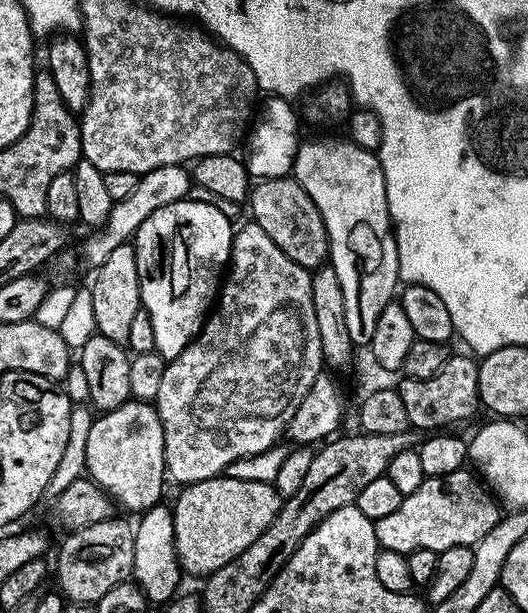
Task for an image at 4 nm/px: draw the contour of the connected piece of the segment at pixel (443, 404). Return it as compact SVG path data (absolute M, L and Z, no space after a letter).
M452 354L445 366L428 379L400 378L397 390L405 410L409 412L412 428L424 427L427 433L447 429L450 423L459 423L469 418L475 410L480 410L479 363L470 354L467 355Z

